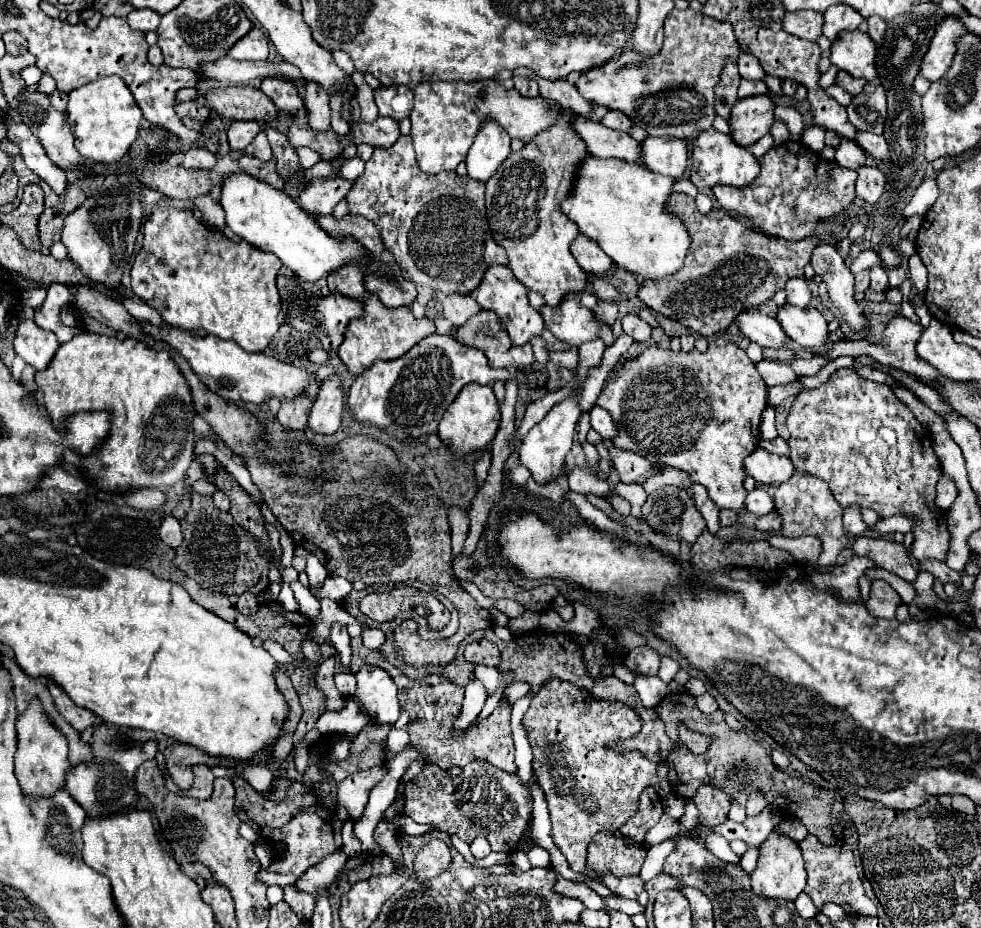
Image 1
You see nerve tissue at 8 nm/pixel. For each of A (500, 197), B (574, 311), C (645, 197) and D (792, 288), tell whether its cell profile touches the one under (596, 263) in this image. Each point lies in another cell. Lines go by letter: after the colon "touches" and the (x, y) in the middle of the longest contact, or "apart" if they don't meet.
A: touches (575, 257)
B: apart
C: touches (599, 247)
D: apart

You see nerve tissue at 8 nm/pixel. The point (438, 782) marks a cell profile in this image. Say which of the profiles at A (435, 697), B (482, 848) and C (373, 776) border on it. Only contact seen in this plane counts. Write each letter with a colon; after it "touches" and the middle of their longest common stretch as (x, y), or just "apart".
A: touches (491, 765)
B: touches (485, 839)
C: apart

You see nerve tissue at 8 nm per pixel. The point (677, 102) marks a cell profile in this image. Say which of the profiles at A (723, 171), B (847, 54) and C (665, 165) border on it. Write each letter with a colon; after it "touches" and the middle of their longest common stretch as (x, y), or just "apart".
A: touches (702, 131)
B: apart
C: touches (667, 135)

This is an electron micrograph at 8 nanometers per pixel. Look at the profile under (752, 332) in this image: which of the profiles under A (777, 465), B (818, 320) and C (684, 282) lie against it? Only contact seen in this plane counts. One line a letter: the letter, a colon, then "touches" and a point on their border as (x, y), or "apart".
A: apart
B: touches (782, 328)
C: touches (744, 311)

